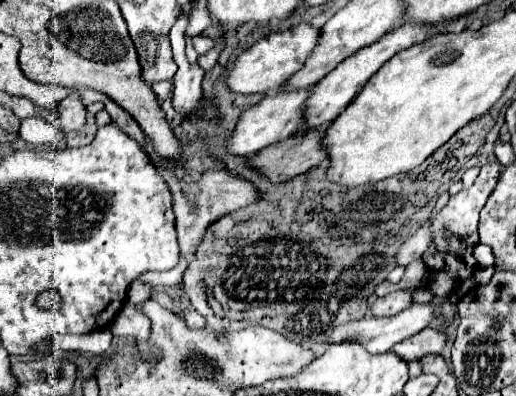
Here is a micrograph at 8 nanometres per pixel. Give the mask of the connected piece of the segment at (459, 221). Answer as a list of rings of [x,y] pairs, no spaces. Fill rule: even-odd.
[[[492,163],[492,165],[482,167],[482,171],[480,171],[476,183],[474,183],[470,189],[460,191],[460,193],[456,193],[454,197],[450,197],[450,201],[446,203],[446,207],[432,219],[434,241],[432,241],[432,245],[428,247],[428,251],[424,253],[424,257],[428,259],[428,265],[430,265],[430,261],[432,261],[434,257],[442,257],[442,255],[446,257],[446,253],[452,253],[454,259],[460,261],[460,263],[454,265],[454,269],[456,269],[456,267],[468,269],[468,271],[450,271],[450,273],[452,273],[456,279],[460,279],[460,281],[464,281],[464,277],[468,277],[466,273],[470,273],[470,269],[476,269],[476,267],[478,267],[478,263],[476,263],[472,257],[468,259],[468,253],[472,255],[472,249],[474,249],[474,245],[478,243],[478,231],[476,231],[478,213],[480,213],[480,209],[484,207],[486,199],[490,197],[492,189],[494,189],[494,185],[496,185],[496,181],[498,181],[498,175],[500,175],[500,165],[498,165],[498,163]],[[442,227],[446,227],[446,229],[452,231],[452,241],[450,241],[448,245],[446,245],[446,241],[444,241],[444,237],[442,237]],[[460,253],[462,253],[464,257],[460,257]]]

